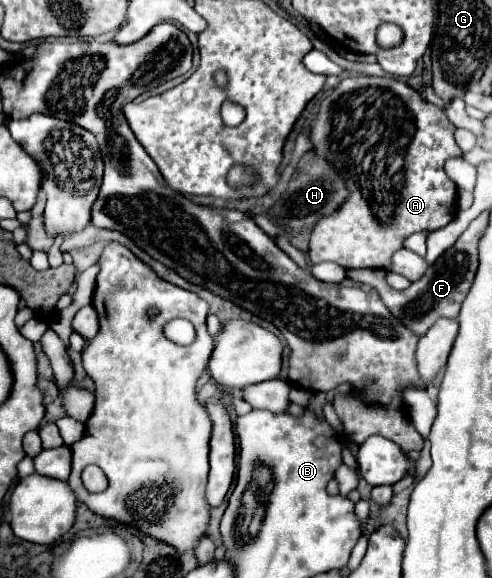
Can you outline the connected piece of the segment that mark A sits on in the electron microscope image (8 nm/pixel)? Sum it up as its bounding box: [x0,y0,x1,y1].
[309,76,461,270]

